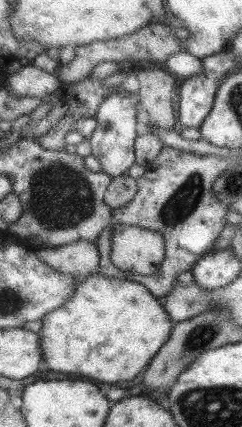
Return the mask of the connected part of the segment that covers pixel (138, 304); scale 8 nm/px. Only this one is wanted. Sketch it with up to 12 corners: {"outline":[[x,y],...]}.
{"outline":[[88,275],[40,318],[54,372],[114,385],[166,342],[144,285]]}

